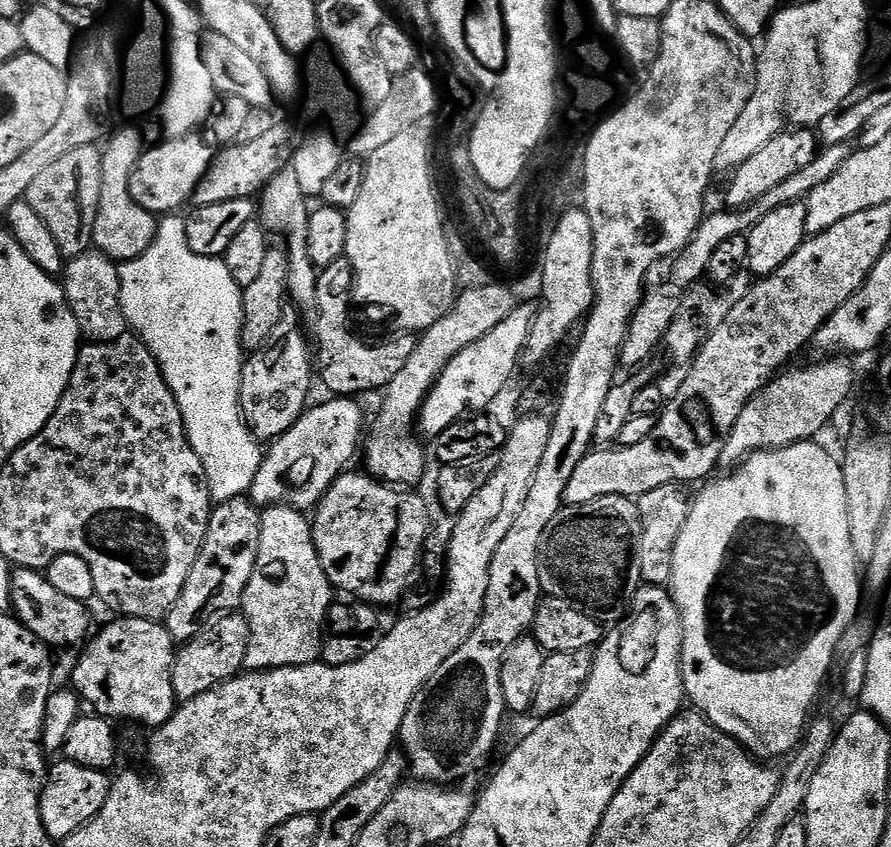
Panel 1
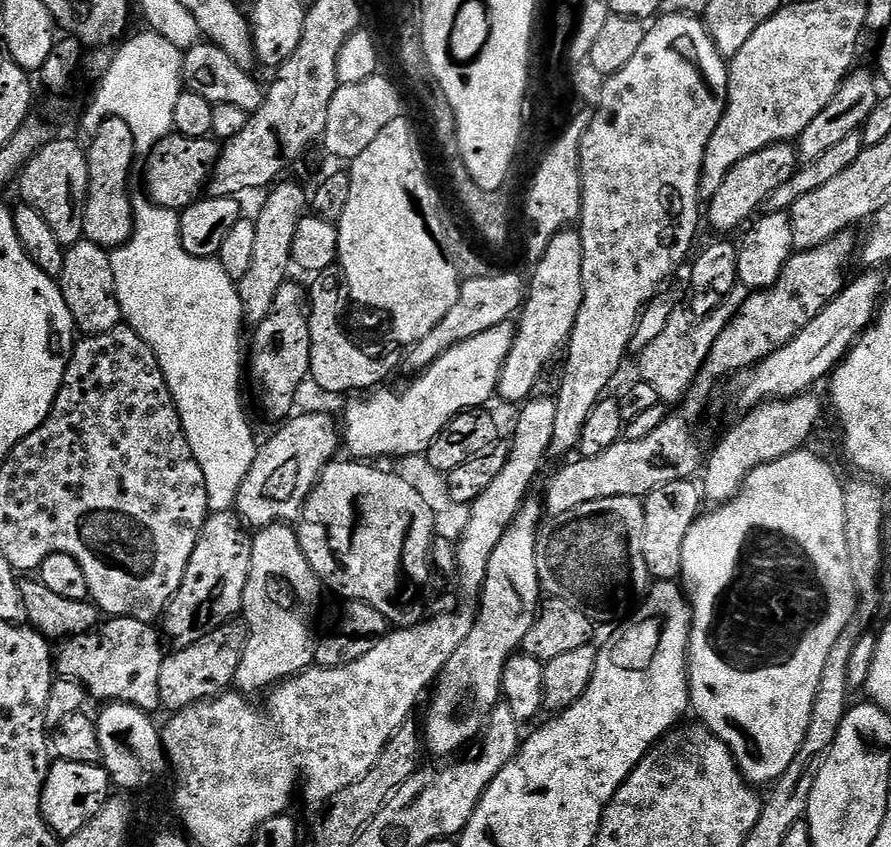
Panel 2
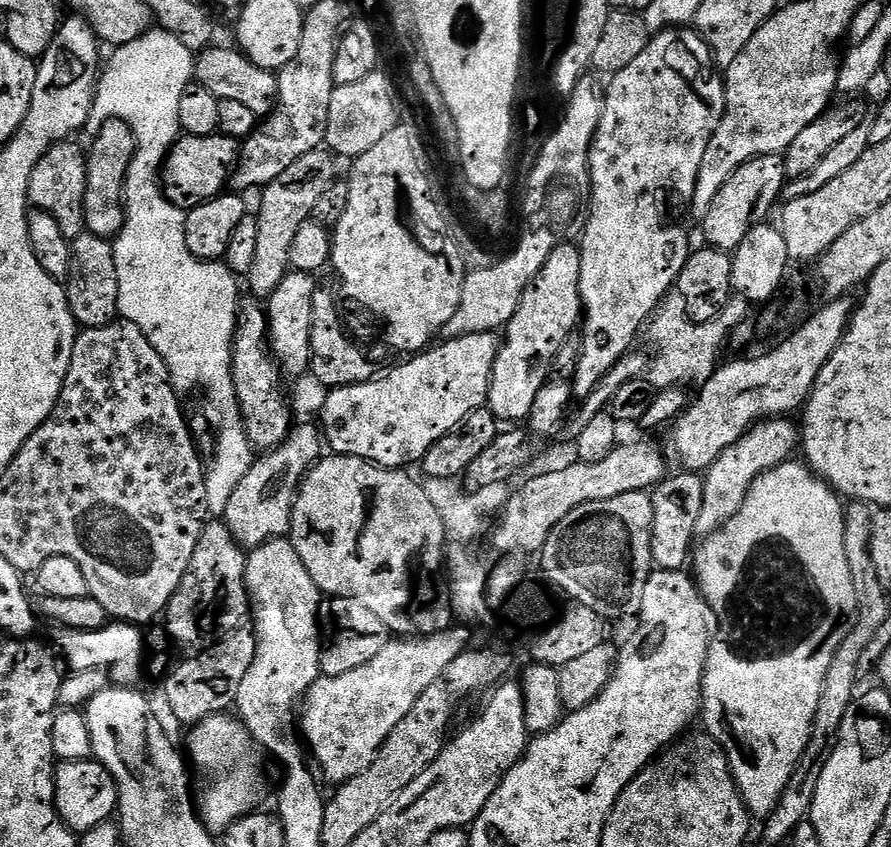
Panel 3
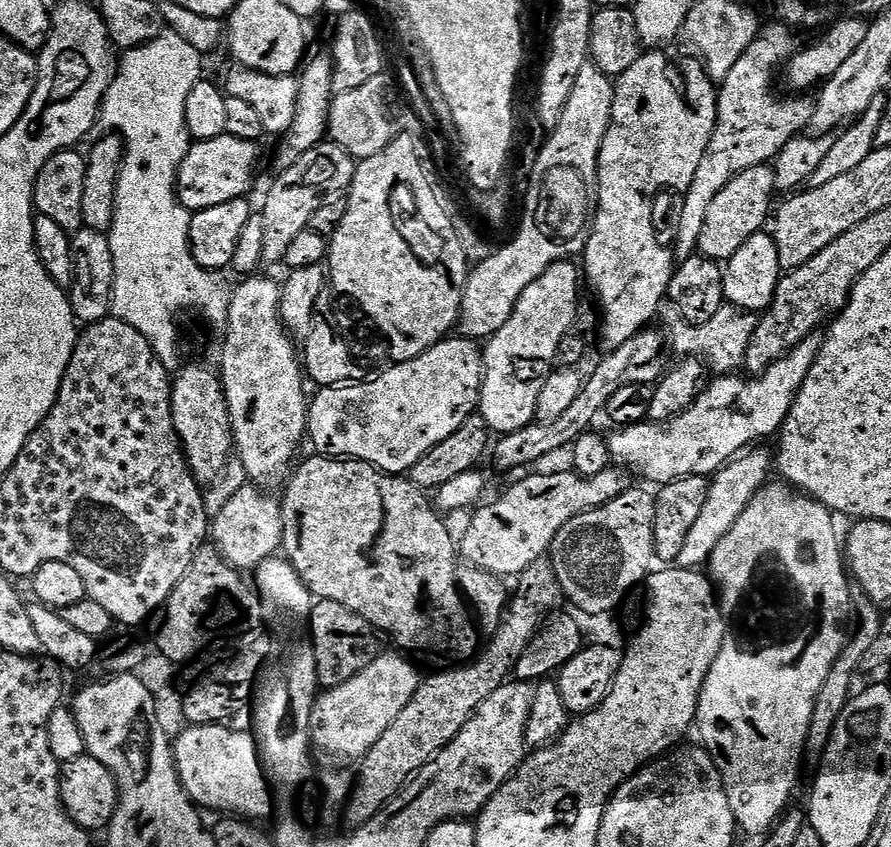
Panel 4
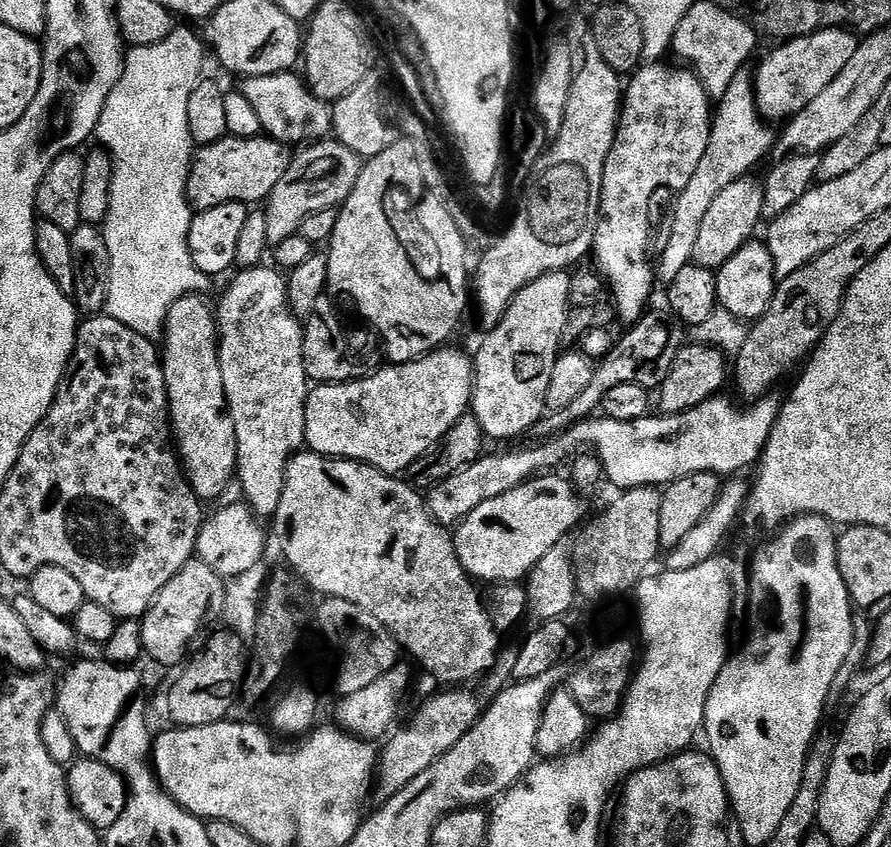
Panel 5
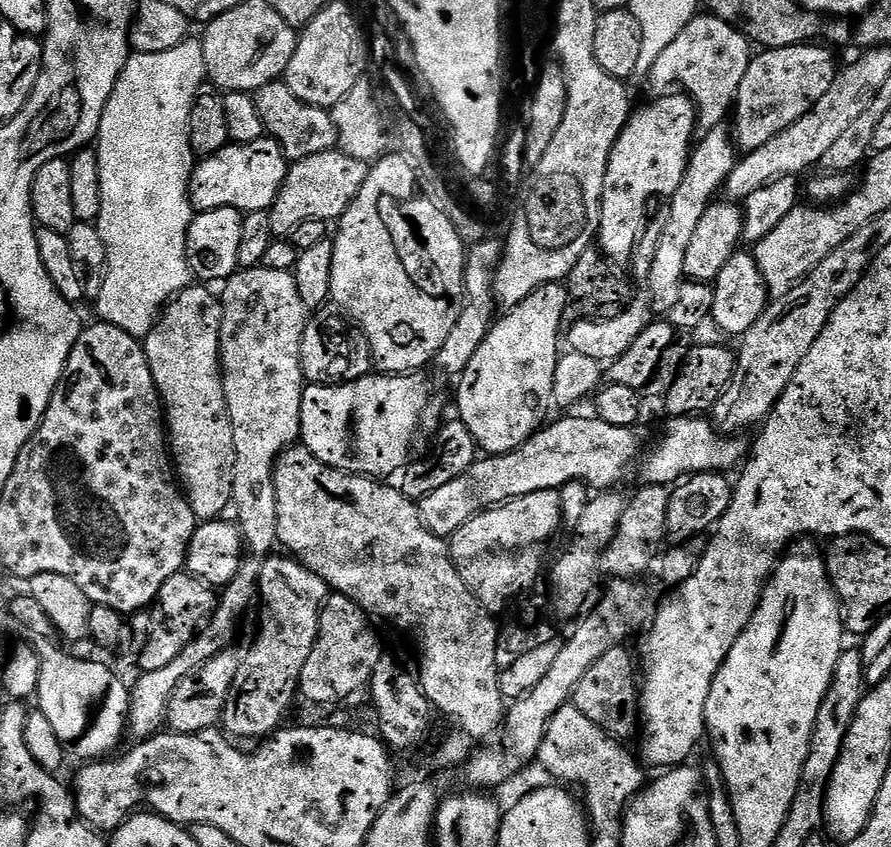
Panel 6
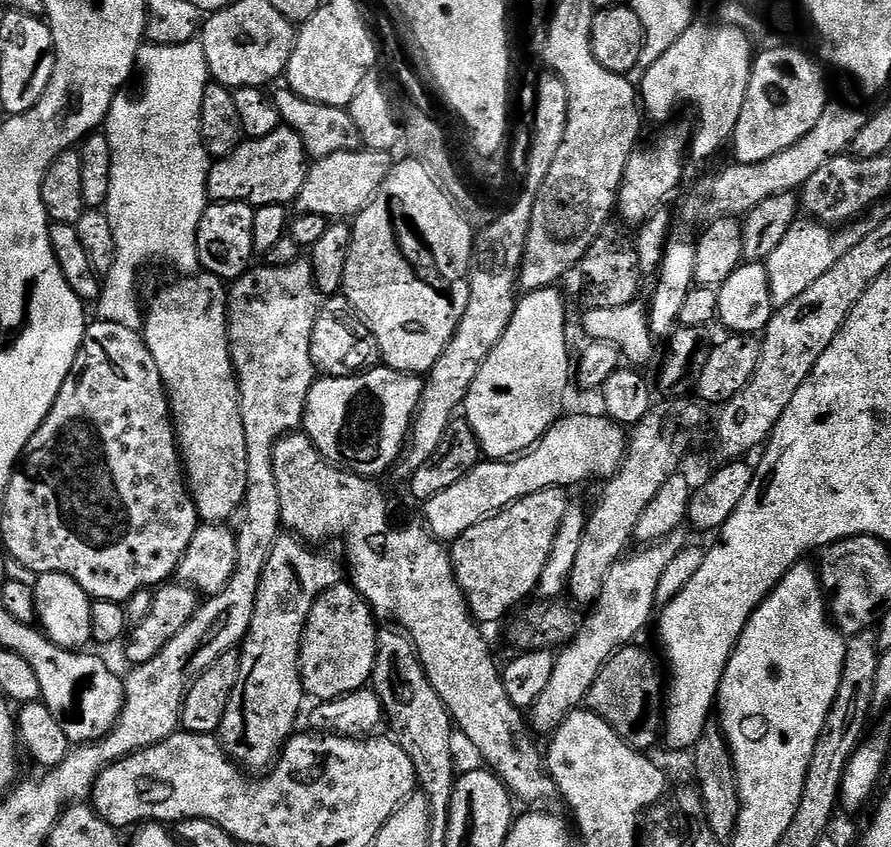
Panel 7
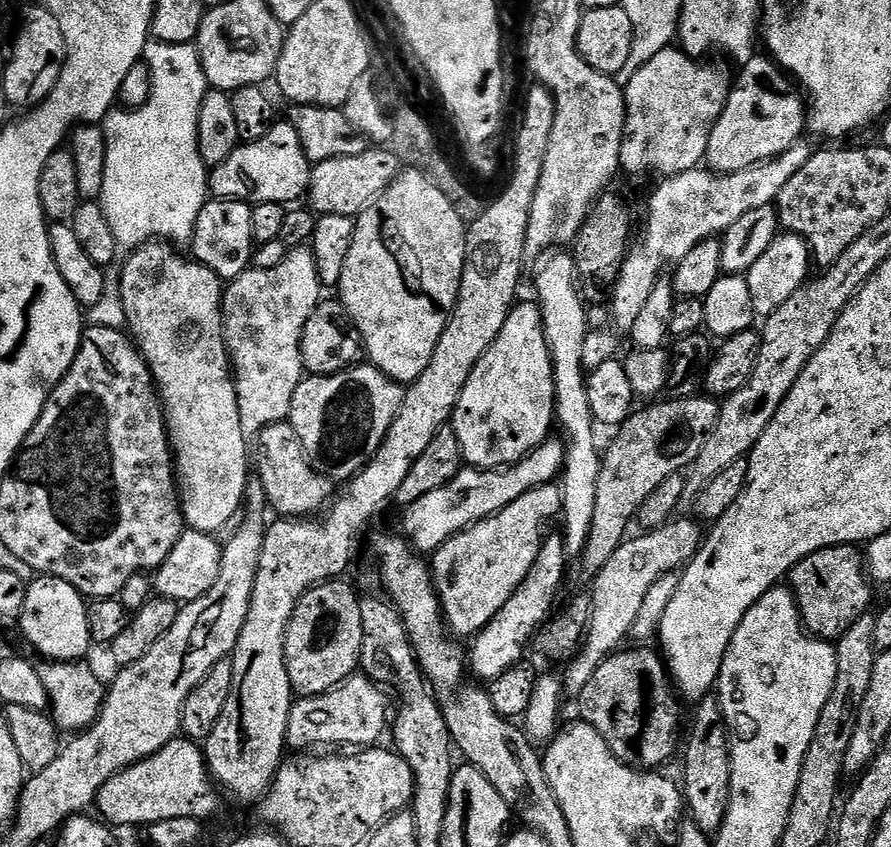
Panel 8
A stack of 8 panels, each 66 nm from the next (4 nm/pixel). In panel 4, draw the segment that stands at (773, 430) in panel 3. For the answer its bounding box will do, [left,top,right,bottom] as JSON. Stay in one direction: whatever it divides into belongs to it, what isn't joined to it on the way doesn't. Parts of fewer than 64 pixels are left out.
[676,446,773,569]

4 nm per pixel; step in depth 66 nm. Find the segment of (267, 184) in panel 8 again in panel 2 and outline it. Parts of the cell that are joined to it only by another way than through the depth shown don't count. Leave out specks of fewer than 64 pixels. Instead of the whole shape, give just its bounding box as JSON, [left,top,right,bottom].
[144,134,221,214]

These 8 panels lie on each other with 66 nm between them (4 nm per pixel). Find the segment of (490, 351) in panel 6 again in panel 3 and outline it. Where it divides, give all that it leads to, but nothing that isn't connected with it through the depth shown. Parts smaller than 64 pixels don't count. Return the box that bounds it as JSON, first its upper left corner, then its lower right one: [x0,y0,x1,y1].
[487,243,582,421]

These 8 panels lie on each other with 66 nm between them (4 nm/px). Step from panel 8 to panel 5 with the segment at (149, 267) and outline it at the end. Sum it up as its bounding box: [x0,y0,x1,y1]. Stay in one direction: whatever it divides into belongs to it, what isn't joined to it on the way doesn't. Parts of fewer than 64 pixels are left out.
[162,294,236,501]

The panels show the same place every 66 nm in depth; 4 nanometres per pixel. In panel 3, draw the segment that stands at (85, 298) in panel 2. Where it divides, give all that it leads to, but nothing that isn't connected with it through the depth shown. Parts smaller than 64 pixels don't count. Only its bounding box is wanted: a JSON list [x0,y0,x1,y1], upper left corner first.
[66,234,118,329]

